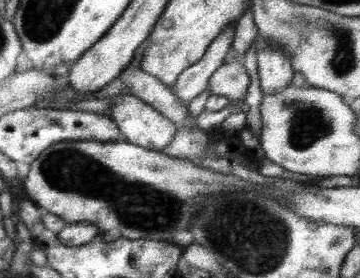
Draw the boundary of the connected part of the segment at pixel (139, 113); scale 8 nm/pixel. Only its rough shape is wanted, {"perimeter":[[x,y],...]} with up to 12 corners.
{"perimeter":[[128,92],[113,96],[110,118],[123,141],[161,150],[178,128]]}

